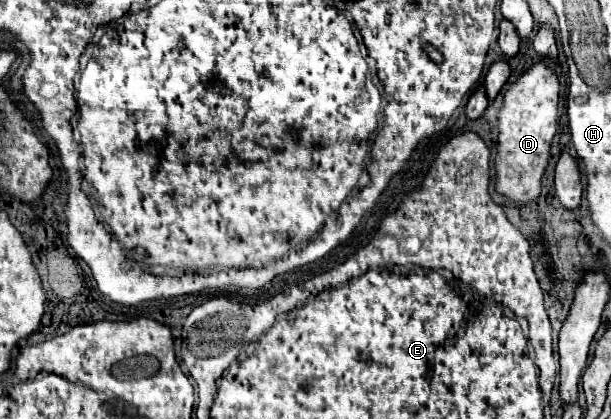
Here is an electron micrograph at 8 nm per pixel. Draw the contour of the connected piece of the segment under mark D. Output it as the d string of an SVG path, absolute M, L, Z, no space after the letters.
M543 64L527 70L507 92L499 112L499 152L495 156L497 190L515 202L535 200L541 192L541 178L549 162L551 140L557 132L557 76Z

